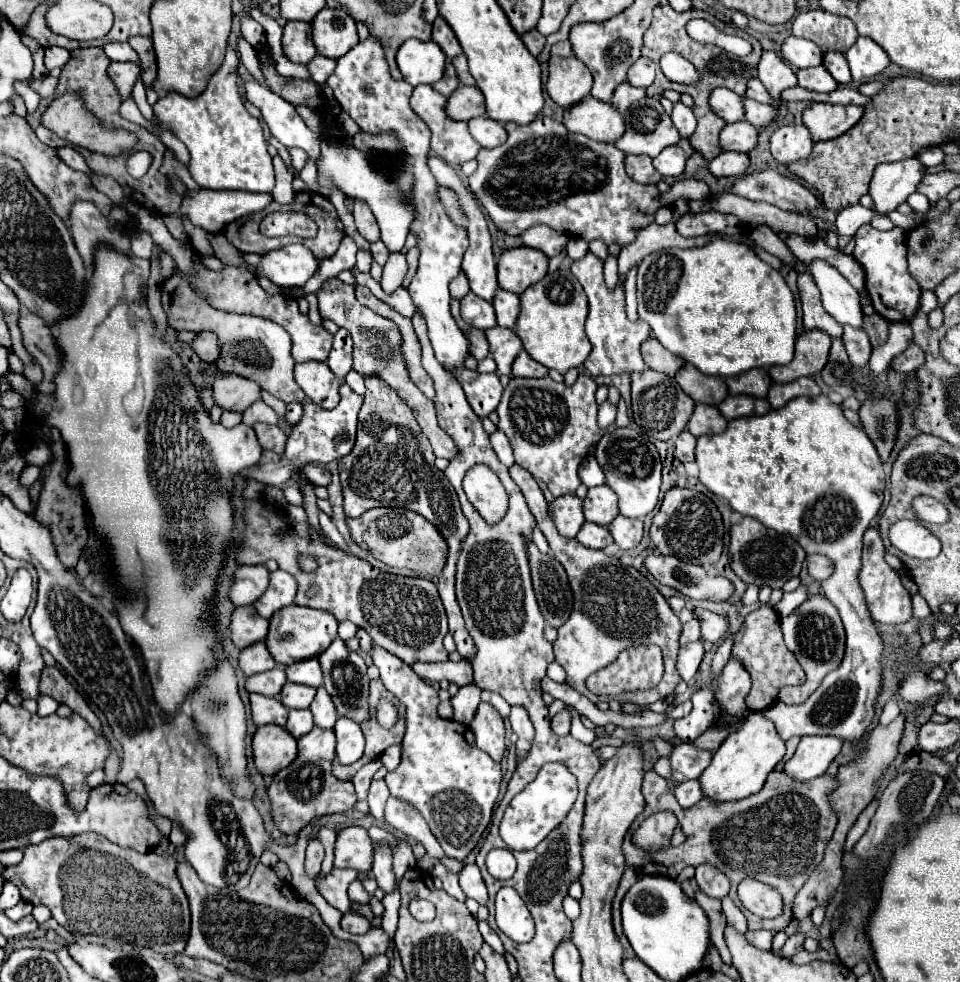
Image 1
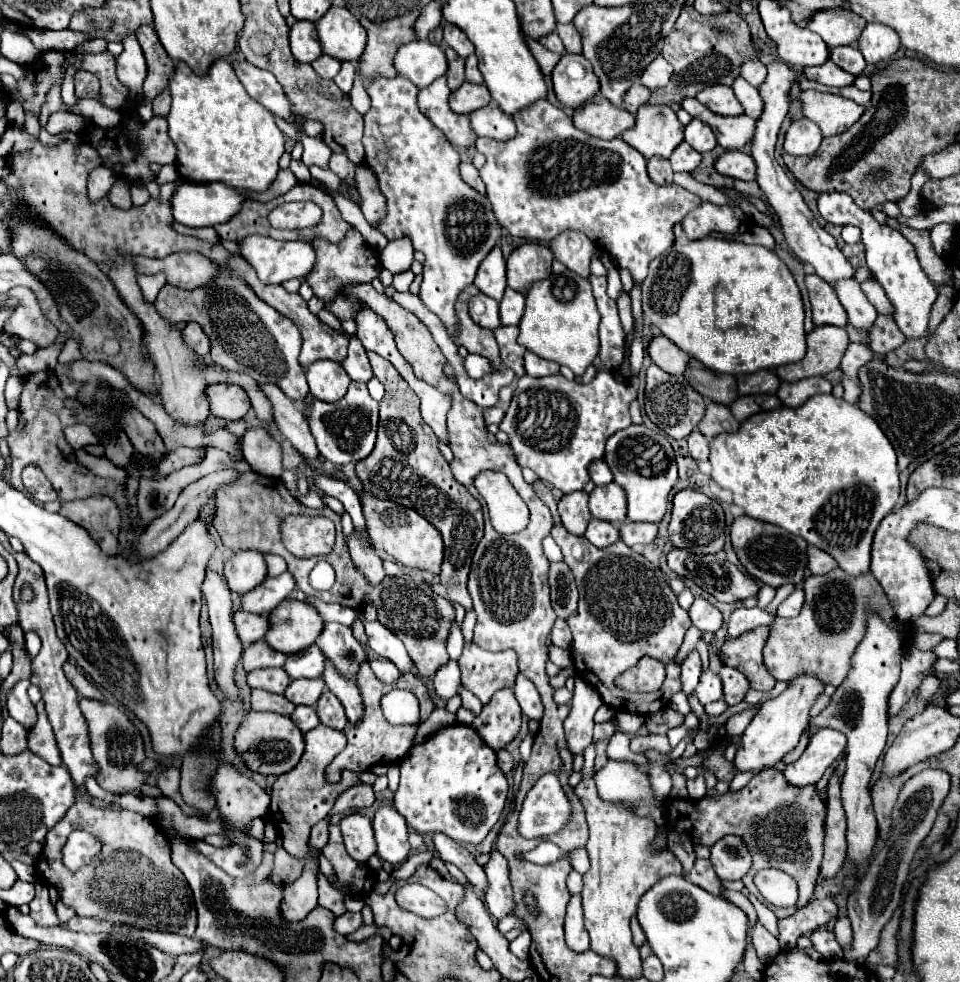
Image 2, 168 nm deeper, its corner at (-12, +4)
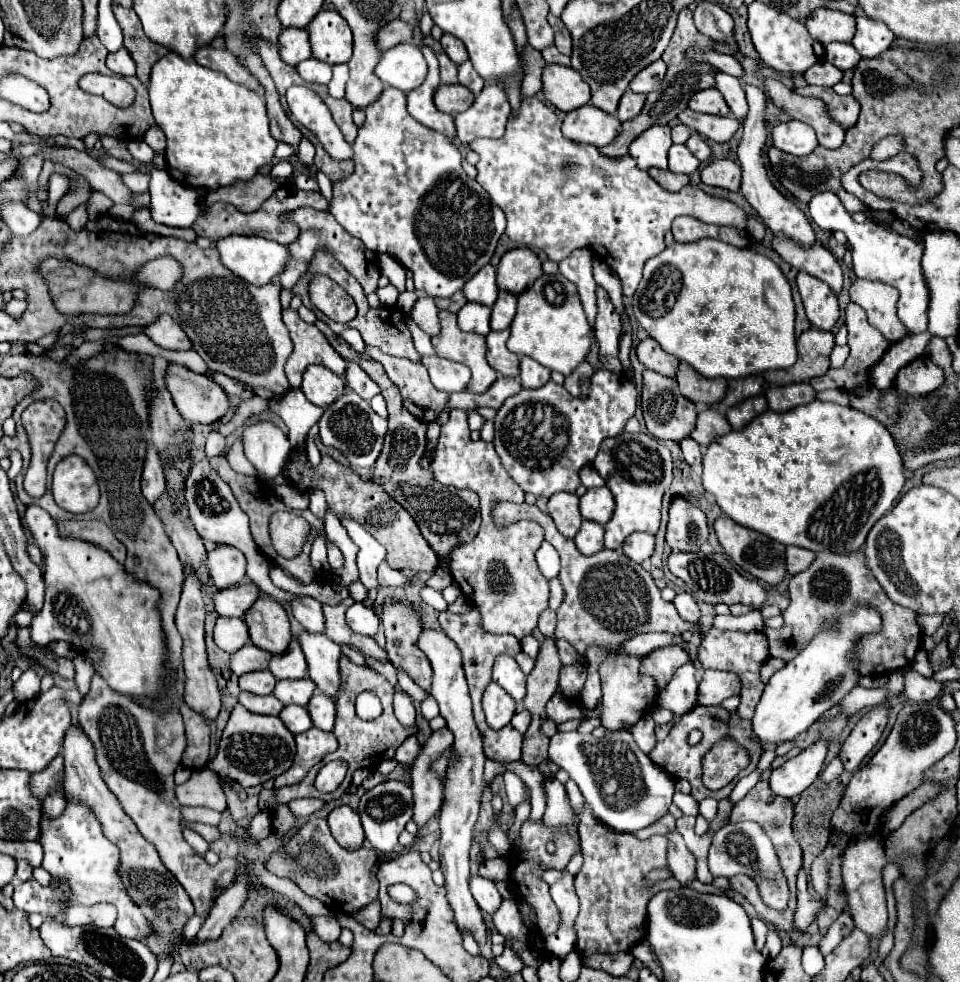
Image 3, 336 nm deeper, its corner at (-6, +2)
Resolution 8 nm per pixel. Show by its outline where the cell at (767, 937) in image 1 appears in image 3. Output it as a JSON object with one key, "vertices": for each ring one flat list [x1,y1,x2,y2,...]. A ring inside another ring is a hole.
{"vertices":[[801,869,797,877,798,909,796,909,796,917,794,917,794,923,796,923,796,929,798,929,798,931,806,931,806,927,812,923,812,919,814,919,814,917,820,913,820,909,824,907,824,899,814,901,814,899,808,895,807,882,808,877,806,871]]}

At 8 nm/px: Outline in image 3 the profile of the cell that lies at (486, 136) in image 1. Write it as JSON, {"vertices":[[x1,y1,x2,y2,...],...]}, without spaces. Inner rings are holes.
{"vertices":[[486,83,484,89,476,95,470,109,454,117,456,137,464,145,480,137,500,139,506,129,508,113,510,103,506,91,494,83]]}

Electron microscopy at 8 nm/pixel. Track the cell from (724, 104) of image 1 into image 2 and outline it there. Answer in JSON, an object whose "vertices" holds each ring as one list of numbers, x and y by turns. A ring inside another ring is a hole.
{"vertices":[[710,85,708,89,700,91,696,95,696,99,706,105,712,113,718,113,718,115,740,115,744,113,744,107,740,105,740,101,736,99,732,87,728,85]]}

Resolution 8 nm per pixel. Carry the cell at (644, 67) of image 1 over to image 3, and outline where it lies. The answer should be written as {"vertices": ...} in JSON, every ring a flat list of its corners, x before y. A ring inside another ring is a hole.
{"vertices":[[662,59,654,61,652,65,644,67,632,81,630,81,630,89,634,93,650,93,650,91,656,91,660,89,662,85,662,79,664,79,664,73,666,73,666,63]]}

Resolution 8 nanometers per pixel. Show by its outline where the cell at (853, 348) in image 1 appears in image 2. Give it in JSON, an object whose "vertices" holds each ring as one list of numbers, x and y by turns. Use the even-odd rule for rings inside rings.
{"vertices":[[840,281,840,285,834,287,838,293,840,303,844,305,848,313,848,323,858,329,860,333,868,333,878,317,876,309,870,305,870,301,864,297,860,285,856,281]]}

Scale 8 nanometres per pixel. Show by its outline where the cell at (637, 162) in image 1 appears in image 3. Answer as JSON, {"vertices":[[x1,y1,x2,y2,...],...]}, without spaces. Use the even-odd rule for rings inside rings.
{"vertices":[[650,169,648,175,668,191,680,191,682,187,686,187,690,183,688,175,676,175,676,173,664,171,664,169]]}

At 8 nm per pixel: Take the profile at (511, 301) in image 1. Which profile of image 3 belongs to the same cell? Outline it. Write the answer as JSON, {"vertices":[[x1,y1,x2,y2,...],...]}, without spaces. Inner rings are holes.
{"vertices":[[500,291,494,307,492,307,492,317,490,317,490,327,492,331,502,331,508,329,512,319,516,315,516,295]]}

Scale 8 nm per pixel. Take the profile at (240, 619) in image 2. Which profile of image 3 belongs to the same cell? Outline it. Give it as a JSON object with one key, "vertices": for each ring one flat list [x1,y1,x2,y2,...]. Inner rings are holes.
{"vertices":[[218,617,214,625,214,643,226,651,226,653,236,653,240,647,244,647,250,641,246,625,242,619,228,619,228,617]]}

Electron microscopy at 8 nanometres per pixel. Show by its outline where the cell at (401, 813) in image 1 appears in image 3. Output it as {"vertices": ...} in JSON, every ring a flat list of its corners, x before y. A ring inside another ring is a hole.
{"vertices":[[470,877,470,891,472,897,476,899,478,907,482,909,482,913,494,915,502,903,502,897,496,889,496,885,490,879,484,877]]}

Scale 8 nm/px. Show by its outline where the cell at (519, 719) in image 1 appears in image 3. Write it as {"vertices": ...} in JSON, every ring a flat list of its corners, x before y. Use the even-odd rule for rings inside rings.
{"vertices":[[510,655,496,657,492,667,492,681,504,687,504,691,508,691,516,701,522,701,526,695,526,677]]}

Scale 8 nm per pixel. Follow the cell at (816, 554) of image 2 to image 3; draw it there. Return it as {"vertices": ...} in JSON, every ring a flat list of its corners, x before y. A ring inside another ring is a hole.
{"vertices":[[786,547,786,571,790,575,796,575,798,571,804,571,814,561,814,553,804,547]]}

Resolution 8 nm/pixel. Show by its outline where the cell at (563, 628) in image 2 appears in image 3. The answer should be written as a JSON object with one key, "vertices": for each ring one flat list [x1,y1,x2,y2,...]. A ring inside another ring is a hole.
{"vertices":[[546,609,540,613,540,619,538,619,538,629,542,635,552,635,554,637,554,629,556,629,556,613]]}

